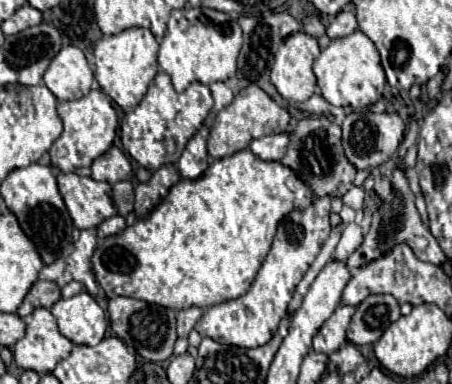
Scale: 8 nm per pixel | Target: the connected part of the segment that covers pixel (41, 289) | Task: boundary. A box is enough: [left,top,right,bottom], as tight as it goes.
[18,280,60,318]

